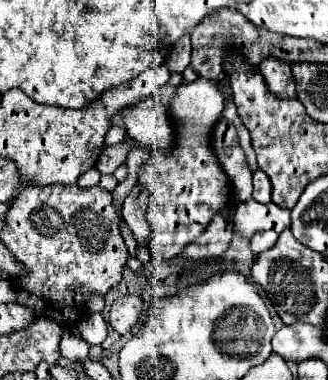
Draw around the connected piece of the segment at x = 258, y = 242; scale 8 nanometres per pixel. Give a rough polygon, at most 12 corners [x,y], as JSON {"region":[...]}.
{"region":[[258,231],[250,241],[254,253],[274,247],[278,233]]}

